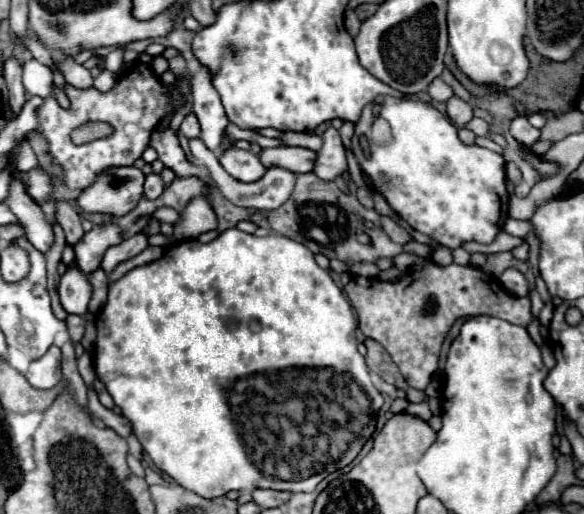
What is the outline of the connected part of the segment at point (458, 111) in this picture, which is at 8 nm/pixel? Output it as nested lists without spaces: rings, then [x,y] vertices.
[[[450,97],[446,105],[448,105],[448,117],[450,117],[458,127],[464,127],[464,125],[474,117],[470,103],[466,103],[466,101],[460,99],[460,97]]]

